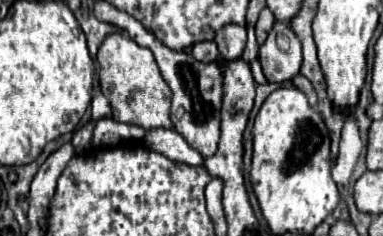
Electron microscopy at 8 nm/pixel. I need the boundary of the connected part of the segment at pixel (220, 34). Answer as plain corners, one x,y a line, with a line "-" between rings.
228,24
215,34
220,58
240,58
244,44
246,44
246,28
238,24

